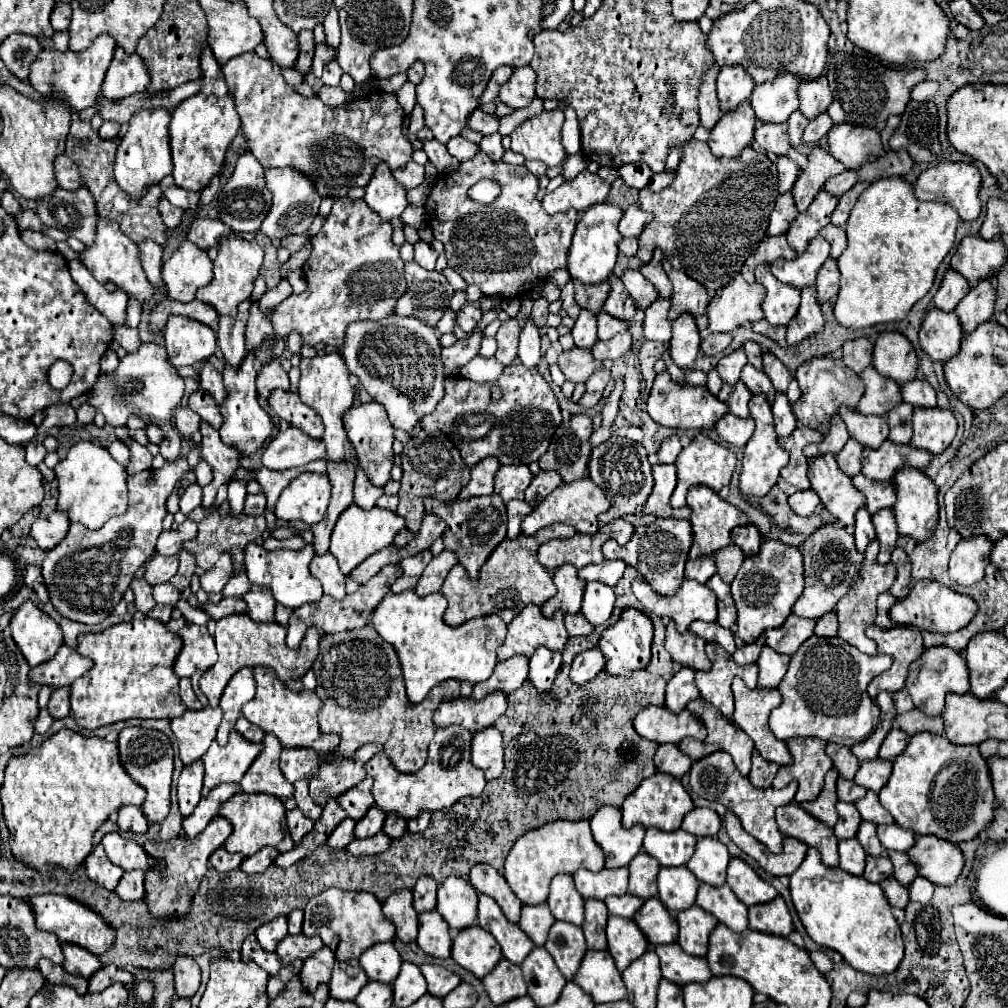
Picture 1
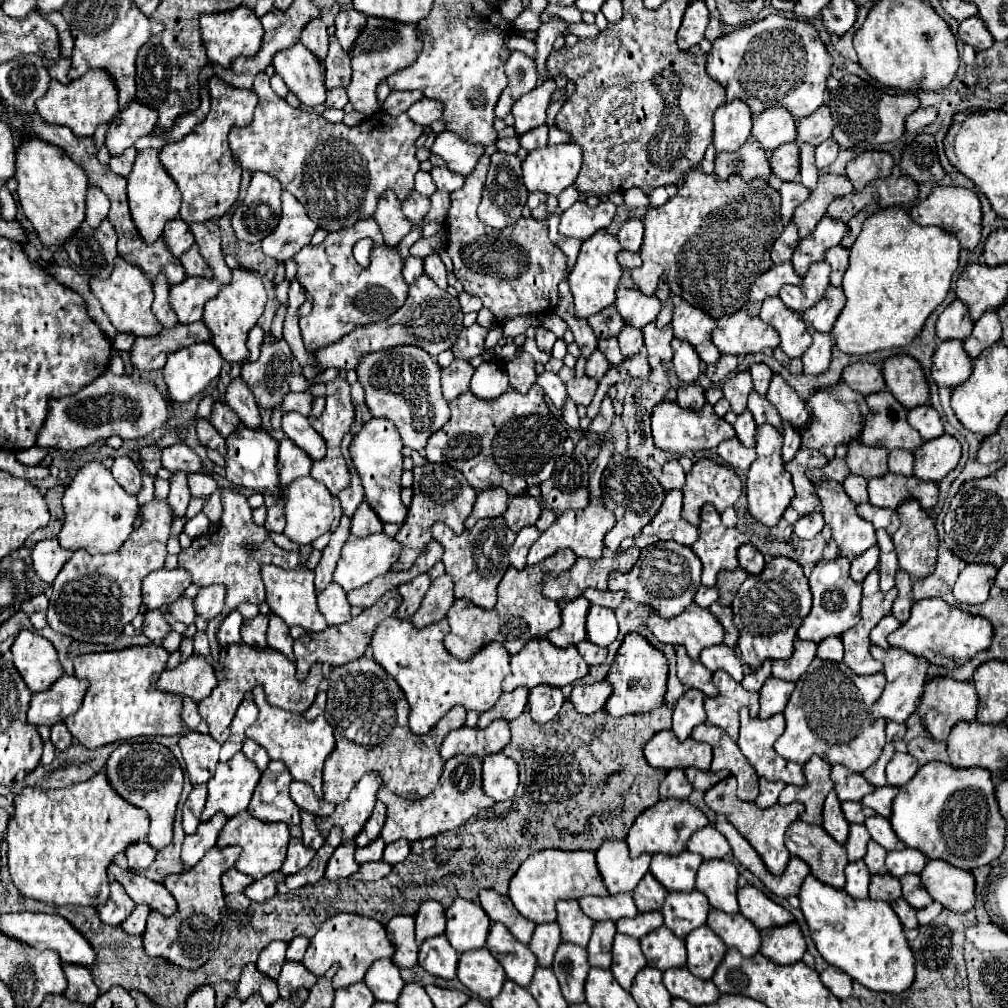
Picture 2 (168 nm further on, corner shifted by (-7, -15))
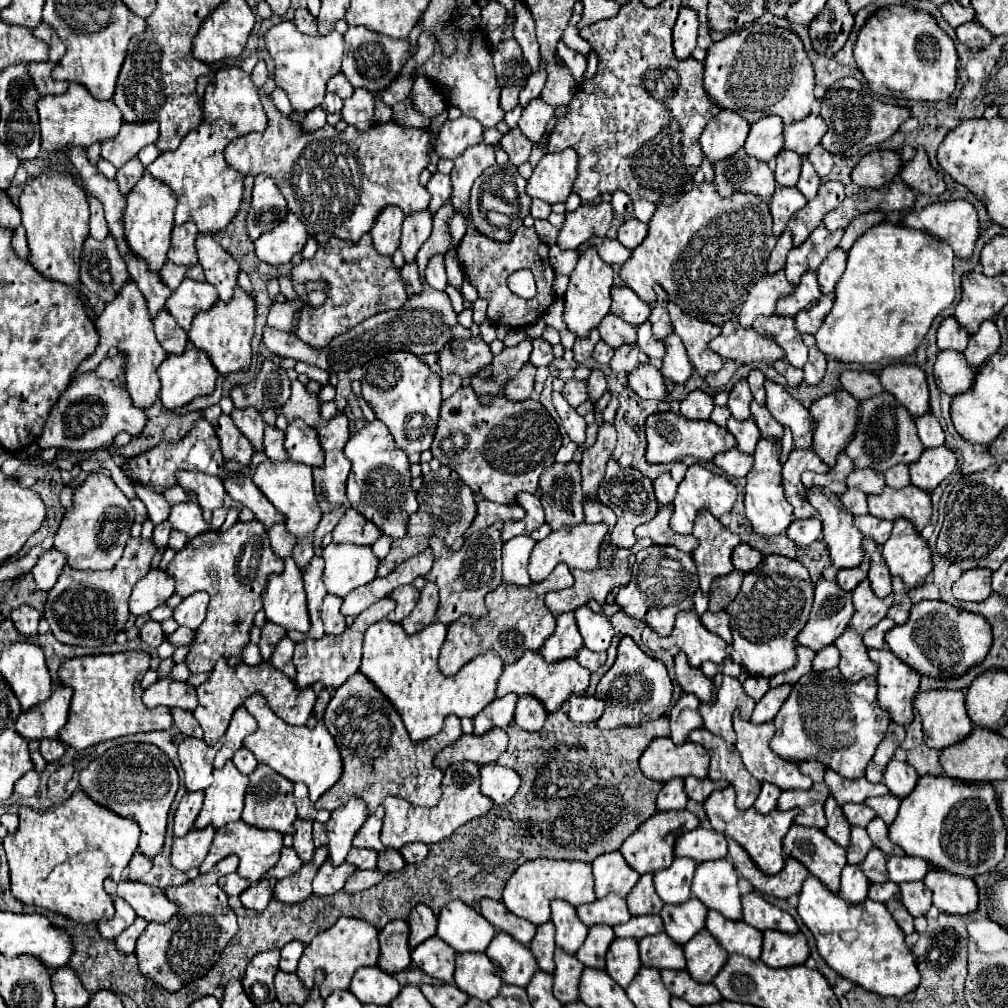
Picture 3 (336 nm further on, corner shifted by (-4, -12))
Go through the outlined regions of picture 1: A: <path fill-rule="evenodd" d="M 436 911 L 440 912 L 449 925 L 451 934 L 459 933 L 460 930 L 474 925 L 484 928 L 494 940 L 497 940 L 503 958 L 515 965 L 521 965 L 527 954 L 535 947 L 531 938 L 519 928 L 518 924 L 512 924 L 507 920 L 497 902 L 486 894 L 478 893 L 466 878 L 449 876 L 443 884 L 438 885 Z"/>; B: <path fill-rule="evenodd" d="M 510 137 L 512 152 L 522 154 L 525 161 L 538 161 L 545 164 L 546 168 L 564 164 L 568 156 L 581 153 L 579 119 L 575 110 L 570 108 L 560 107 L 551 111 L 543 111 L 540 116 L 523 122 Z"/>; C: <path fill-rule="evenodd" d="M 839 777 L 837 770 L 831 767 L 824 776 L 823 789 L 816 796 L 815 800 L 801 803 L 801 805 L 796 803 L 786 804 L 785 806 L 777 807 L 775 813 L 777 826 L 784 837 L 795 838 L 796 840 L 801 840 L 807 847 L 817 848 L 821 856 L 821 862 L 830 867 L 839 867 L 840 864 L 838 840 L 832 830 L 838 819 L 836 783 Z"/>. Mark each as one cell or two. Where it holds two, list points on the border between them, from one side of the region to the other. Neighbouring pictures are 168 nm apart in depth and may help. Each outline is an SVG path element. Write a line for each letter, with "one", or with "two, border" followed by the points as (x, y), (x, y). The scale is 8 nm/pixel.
A: two, border (479, 893), (477, 897), (476, 924)
B: two, border (562, 108), (564, 119), (561, 126), (561, 143), (568, 155)
C: two, border (800, 807), (828, 825), (831, 829)

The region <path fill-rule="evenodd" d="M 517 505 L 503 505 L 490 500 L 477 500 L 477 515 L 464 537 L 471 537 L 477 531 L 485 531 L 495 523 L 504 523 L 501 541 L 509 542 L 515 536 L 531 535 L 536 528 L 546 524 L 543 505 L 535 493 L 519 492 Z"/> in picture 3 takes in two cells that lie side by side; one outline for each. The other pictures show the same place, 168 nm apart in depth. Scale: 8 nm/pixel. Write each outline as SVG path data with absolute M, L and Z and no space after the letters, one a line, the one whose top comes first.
M519 492L516 496L516 504L525 510L525 518L517 521L507 521L504 523L501 532L501 541L509 542L515 536L531 535L536 528L546 524L543 505L540 498L535 493Z
M479 499L476 503L477 515L470 524L464 537L471 537L477 531L485 531L495 523L517 521L525 518L525 510L519 505L503 505L490 500Z

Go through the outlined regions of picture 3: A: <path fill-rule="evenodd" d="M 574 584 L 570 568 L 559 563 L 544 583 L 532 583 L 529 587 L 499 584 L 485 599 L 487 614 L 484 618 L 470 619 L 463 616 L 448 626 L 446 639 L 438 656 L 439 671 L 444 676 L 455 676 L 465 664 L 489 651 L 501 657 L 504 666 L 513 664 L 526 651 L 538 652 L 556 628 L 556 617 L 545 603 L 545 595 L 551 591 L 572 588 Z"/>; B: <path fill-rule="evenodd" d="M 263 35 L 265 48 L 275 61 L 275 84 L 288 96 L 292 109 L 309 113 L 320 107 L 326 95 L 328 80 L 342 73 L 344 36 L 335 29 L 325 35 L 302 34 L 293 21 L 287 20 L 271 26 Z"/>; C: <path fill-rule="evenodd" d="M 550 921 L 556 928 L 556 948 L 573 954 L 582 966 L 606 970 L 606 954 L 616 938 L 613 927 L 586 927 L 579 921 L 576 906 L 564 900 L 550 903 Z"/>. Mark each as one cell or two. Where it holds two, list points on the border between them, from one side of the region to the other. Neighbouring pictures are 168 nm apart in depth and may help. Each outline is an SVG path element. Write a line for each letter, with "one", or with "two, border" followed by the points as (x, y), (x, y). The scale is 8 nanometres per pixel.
A: one
B: one
C: two, border (588, 927), (587, 935), (574, 954)

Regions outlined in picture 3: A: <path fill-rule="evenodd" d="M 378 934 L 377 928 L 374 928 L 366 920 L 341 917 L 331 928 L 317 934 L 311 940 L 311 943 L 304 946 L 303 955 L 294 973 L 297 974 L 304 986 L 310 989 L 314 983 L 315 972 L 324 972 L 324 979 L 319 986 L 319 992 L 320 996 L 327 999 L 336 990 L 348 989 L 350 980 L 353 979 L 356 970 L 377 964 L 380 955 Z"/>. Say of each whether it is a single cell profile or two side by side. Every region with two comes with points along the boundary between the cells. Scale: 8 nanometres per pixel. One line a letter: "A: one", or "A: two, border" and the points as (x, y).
A: one

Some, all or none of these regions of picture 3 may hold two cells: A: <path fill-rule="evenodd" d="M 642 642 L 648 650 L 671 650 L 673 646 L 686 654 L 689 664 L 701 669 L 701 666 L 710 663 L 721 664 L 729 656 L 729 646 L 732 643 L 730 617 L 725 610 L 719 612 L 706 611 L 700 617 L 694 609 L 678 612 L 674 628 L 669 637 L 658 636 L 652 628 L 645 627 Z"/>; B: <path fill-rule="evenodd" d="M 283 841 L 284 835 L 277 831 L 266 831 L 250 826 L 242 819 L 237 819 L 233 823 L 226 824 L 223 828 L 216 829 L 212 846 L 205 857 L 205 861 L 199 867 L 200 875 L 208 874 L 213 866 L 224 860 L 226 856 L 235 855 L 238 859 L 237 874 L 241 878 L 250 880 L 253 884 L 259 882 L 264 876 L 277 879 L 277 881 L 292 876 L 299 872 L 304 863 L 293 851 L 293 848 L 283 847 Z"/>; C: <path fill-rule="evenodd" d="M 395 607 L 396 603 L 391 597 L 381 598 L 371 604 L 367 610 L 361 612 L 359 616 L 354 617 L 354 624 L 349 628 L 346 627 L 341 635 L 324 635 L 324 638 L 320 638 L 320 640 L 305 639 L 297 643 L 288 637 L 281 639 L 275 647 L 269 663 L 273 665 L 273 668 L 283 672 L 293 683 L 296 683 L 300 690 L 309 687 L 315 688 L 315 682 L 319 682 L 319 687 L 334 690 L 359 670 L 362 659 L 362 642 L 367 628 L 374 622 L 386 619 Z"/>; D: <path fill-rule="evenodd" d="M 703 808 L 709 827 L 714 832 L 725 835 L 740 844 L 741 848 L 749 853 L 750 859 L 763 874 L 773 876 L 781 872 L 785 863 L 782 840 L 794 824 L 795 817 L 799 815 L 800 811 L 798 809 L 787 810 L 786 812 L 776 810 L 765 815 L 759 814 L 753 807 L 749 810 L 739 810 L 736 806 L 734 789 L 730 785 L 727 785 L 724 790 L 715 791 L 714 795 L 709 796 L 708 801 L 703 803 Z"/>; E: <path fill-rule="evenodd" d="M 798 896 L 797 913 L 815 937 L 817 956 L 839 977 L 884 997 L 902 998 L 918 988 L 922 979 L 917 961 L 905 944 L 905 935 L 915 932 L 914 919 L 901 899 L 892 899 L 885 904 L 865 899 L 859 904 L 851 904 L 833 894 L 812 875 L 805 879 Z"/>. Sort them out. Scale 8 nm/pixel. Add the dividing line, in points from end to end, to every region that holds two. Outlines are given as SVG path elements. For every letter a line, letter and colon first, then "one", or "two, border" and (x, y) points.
A: two, border (700, 617), (699, 620), (710, 631), (716, 633), (728, 646)
B: two, border (283, 847), (278, 860), (265, 875)
C: two, border (295, 643), (291, 661), (295, 669), (296, 682)
D: one
E: two, border (884, 904), (897, 926), (905, 934)

